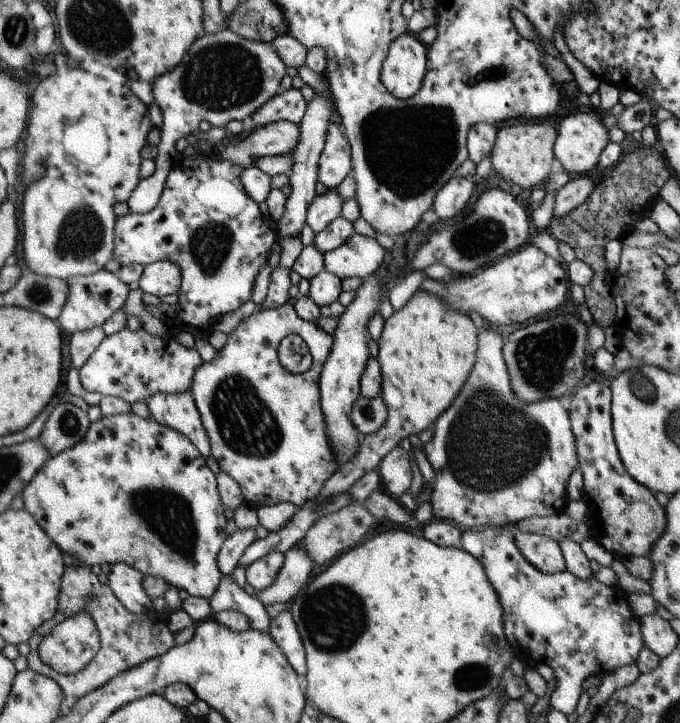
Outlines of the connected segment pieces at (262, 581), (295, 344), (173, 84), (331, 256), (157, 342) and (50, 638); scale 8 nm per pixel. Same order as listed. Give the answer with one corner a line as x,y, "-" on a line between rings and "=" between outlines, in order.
269,552
267,556
255,560
247,565
245,569
245,582
255,590
265,590
273,584
281,564
283,564
284,554
281,552
=
290,333
277,345
277,359
283,368
293,374
300,374
311,367
308,348
297,334
=
227,28
214,33
204,31
199,35
183,53
181,60
178,60
178,63
166,73
157,75
150,84
154,103
160,108
162,114
162,124
159,128
160,140
156,145
157,155
153,160
153,174
139,180
126,200
129,212
143,214
153,210
157,204
163,190
165,177
176,156
173,143
177,138
191,134
193,130
197,129
201,120
206,120
211,127
224,127
230,120
241,120
246,123
254,110
257,110
266,100
279,92
279,82
284,74
285,66
269,43
244,39
233,34
=
353,233
341,246
325,251
324,270
340,279
373,275
383,260
385,249
373,237
=
140,327
137,330
123,328
106,335
78,368
80,385
85,393
97,391
103,396
119,397
131,402
145,402
155,393
173,394
186,391
192,383
193,371
202,364
199,353
183,347
178,341
167,338
163,331
148,334
=
77,612
75,616
57,624
39,642
38,655
45,665
58,674
75,674
81,668
85,668
85,664
89,664
89,660
97,650
99,650
99,636
91,616
87,616
87,612

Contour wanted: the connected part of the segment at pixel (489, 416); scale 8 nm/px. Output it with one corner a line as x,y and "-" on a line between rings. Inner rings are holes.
481,330
476,336
476,353
475,362
468,377
461,385
459,394
455,395
453,402
435,419
432,424
432,437
429,442
422,445
427,463
433,468
433,484
430,486
430,508
434,515
433,519
441,521
449,521
453,523
459,530
464,529
481,529
484,527
513,527
527,517
548,517
551,515
563,514
564,507
568,502
565,495
565,487
569,474
578,468
578,458
576,455
576,443
573,433
571,432
568,412
565,411
559,400
556,398
539,399
527,404
513,392
510,385
508,368
506,367
504,356
502,355
502,347
504,343
501,341
501,335
493,330

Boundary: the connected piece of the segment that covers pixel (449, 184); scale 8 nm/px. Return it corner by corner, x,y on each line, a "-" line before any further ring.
452,176
437,192
432,210
441,220
451,220
467,208
473,192
473,182
465,177

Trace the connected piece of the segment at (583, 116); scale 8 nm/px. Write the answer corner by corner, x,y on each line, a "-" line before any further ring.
599,111
578,112
563,118
556,128
558,135
553,145
554,158
559,160
565,172
571,176
592,174
598,164
599,155
610,142
608,130
604,127
600,116
603,114

